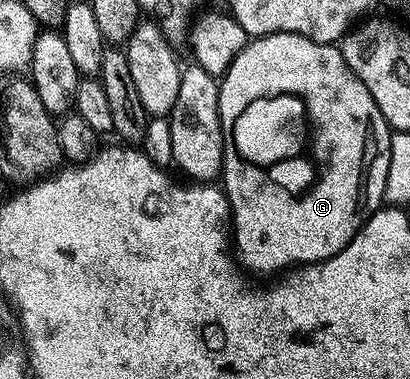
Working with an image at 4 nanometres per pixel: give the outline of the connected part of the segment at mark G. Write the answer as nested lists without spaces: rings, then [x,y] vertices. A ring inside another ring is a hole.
[[[274,32],[268,36],[252,39],[243,47],[241,54],[237,54],[237,58],[233,58],[229,70],[221,77],[219,86],[219,121],[221,122],[221,130],[223,132],[229,130],[229,122],[235,120],[235,118],[239,116],[239,112],[245,108],[245,104],[249,104],[251,100],[255,100],[255,98],[259,98],[259,96],[267,96],[267,94],[274,94],[276,98],[282,98],[287,102],[298,101],[305,109],[305,124],[307,120],[308,126],[311,127],[311,140],[309,136],[311,156],[307,153],[307,150],[301,150],[295,155],[295,196],[289,196],[287,192],[285,192],[285,196],[283,196],[273,184],[269,184],[265,178],[259,178],[259,174],[257,174],[255,170],[245,170],[245,162],[243,162],[243,154],[241,154],[241,152],[223,152],[221,187],[223,191],[227,193],[227,200],[231,203],[233,244],[236,244],[236,246],[239,247],[239,252],[237,251],[238,259],[242,261],[244,265],[247,263],[255,272],[276,271],[275,273],[278,273],[280,270],[287,270],[292,266],[318,264],[321,260],[333,258],[355,237],[356,231],[363,227],[363,221],[366,220],[372,212],[379,211],[381,205],[384,203],[383,195],[385,194],[385,182],[387,181],[387,175],[389,174],[389,154],[391,153],[393,129],[389,127],[386,118],[381,114],[377,102],[373,102],[373,94],[369,94],[365,82],[361,82],[361,78],[357,78],[357,74],[353,74],[353,70],[345,62],[342,51],[340,51],[335,44],[313,42],[309,38],[298,36],[292,32]]]

